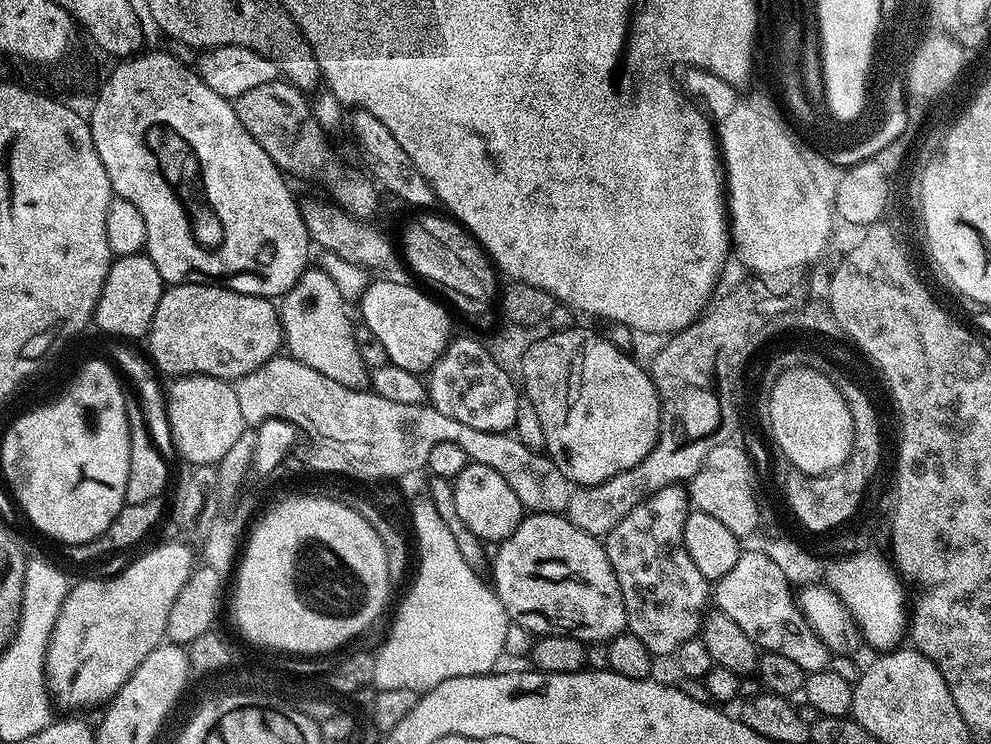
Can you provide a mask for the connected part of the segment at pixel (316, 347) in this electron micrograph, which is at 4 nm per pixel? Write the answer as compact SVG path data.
M323 270L312 271L303 272L300 281L284 293L278 304L287 355L310 366L310 370L318 370L318 374L326 374L326 378L338 382L338 386L367 389L370 370L362 362L362 354L358 354L356 328L340 309L346 301Z

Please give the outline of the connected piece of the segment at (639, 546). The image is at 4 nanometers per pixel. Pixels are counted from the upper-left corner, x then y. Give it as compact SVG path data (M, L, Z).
M679 483L667 485L634 506L602 540L606 558L610 558L610 566L618 578L619 589L622 590L627 629L640 638L652 655L658 658L675 653L678 645L697 635L702 624L700 610L707 596L708 599L710 596L710 582L704 577L702 570L694 566L686 550L684 527L689 511L690 497L687 487Z

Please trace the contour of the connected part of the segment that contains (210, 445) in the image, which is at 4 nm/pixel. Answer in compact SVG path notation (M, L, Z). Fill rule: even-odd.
M182 376L167 385L168 417L170 430L174 434L176 451L179 459L189 460L189 465L211 464L216 466L234 443L244 440L246 425L242 418L242 406L238 402L235 387L229 381L210 378L209 376Z

